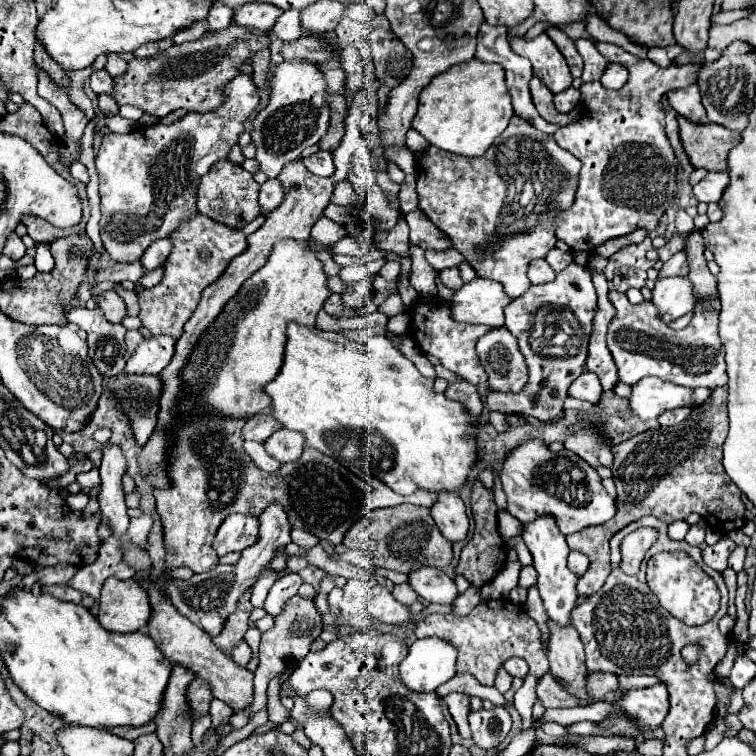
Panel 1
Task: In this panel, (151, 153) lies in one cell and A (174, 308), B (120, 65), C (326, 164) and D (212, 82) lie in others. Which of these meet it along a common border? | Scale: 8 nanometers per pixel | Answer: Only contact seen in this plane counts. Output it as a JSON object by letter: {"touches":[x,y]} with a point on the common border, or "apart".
{"A":{"touches":[182,224]},"B":"apart","C":"apart","D":{"touches":[222,103]}}

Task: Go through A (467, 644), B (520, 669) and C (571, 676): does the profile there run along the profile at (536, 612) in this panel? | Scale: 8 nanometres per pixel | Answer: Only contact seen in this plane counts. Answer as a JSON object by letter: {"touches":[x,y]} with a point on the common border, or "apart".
{"A":{"touches":[537,625]},"B":"apart","C":{"touches":[546,632]}}

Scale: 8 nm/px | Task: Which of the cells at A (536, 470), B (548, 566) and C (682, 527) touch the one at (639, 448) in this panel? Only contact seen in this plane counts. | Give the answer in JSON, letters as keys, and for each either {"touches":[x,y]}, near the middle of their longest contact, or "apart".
{"A":{"touches":[596,525]},"B":{"touches":[576,586]},"C":{"touches":[676,519]}}

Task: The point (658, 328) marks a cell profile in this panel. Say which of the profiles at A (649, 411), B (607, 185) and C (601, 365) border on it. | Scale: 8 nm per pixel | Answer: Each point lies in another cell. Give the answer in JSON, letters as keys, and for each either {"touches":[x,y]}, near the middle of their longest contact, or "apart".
{"A":{"touches":[662,379]},"B":"apart","C":{"touches":[606,333]}}

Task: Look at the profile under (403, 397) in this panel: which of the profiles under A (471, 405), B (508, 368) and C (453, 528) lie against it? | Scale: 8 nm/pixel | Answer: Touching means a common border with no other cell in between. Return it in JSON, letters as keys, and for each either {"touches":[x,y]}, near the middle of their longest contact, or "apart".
{"A":{"touches":[460,404]},"B":"apart","C":{"touches":[448,490]}}

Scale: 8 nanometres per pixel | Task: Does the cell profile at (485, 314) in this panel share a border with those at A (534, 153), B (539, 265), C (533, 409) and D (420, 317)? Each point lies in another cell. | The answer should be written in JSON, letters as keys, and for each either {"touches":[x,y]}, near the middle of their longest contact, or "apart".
{"A":{"touches":[497,281]},"B":"apart","C":{"touches":[504,313]},"D":{"touches":[467,322]}}

